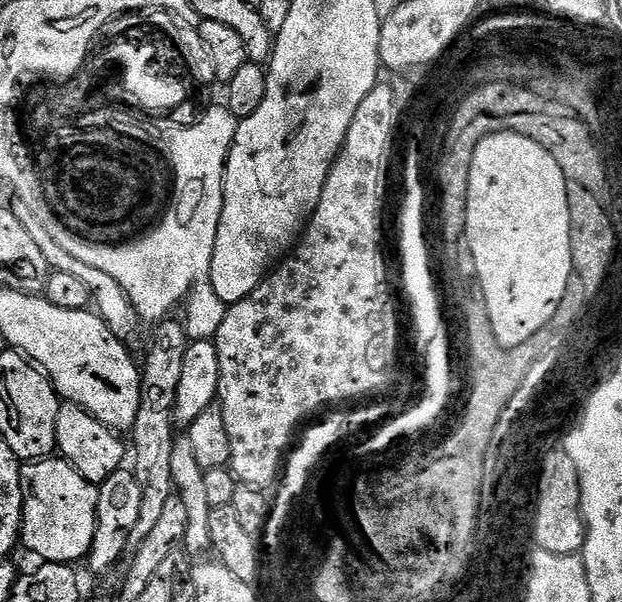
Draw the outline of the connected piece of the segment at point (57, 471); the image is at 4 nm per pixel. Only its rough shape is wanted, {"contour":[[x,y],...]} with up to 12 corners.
{"contour":[[62,456],[24,465],[21,542],[91,553],[99,488]]}

